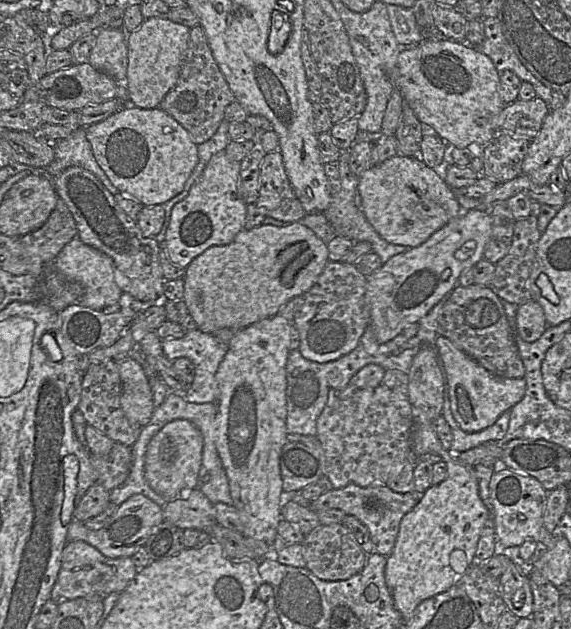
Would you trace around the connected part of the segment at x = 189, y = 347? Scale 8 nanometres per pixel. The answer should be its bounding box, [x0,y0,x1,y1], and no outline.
[161,329,228,404]

